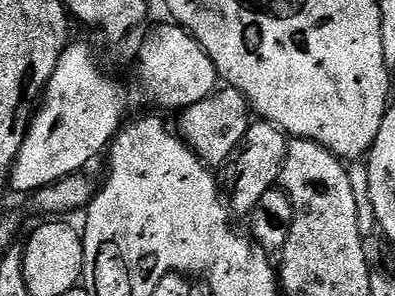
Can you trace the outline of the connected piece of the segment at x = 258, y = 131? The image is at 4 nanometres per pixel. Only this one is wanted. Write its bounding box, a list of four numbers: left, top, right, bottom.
[222,120,289,215]

